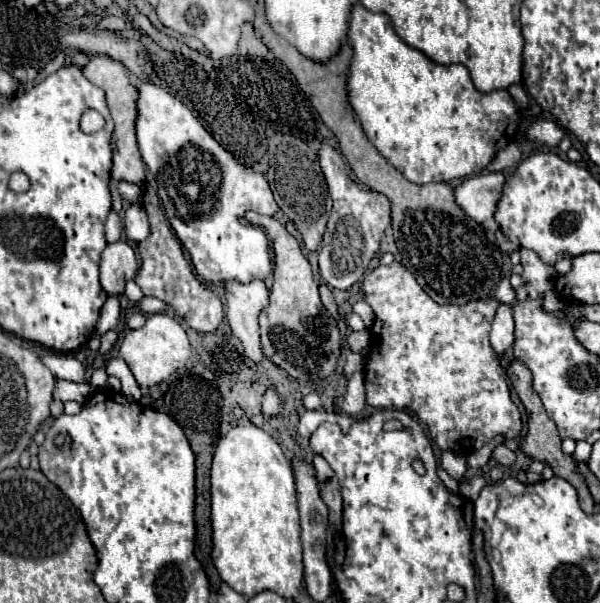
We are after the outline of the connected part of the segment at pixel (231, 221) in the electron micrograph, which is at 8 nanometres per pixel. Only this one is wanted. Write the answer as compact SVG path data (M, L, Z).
M137 81L135 87L139 91L135 129L141 157L155 175L165 215L189 251L197 273L217 285L227 279L243 283L265 279L273 271L269 239L253 225L239 223L249 209L263 215L279 209L265 175L237 163L175 95L149 81Z

